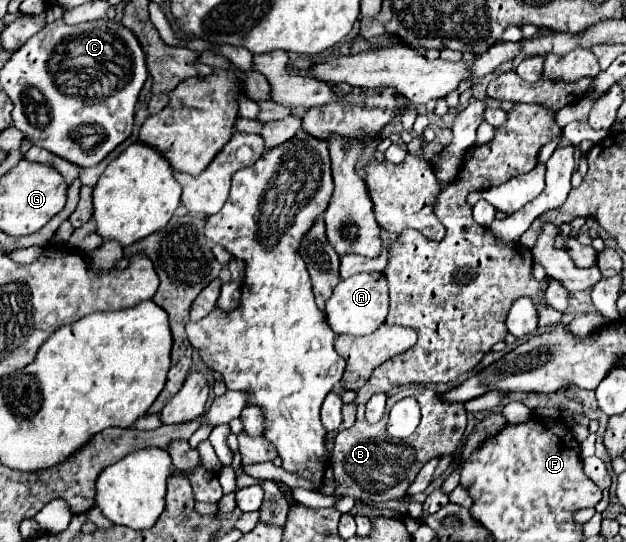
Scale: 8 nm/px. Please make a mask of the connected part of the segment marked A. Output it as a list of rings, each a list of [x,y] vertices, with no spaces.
[[[357,273],[343,279],[325,305],[327,323],[337,335],[369,335],[381,327],[389,313],[389,285],[383,273]]]

